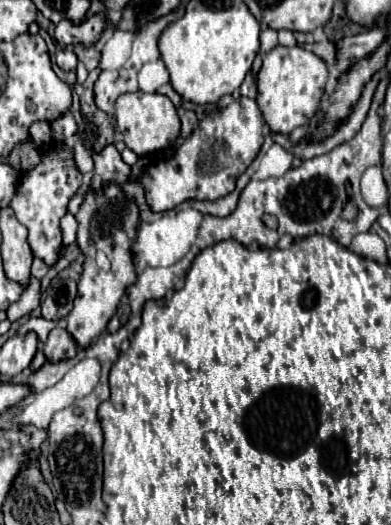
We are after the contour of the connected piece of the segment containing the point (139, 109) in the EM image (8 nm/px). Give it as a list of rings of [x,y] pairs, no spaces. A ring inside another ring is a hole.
[[[123,93],[115,103],[115,121],[119,131],[123,133],[125,145],[141,157],[153,151],[167,149],[177,141],[181,133],[181,121],[177,117],[175,105],[169,101],[169,97],[159,93]]]

